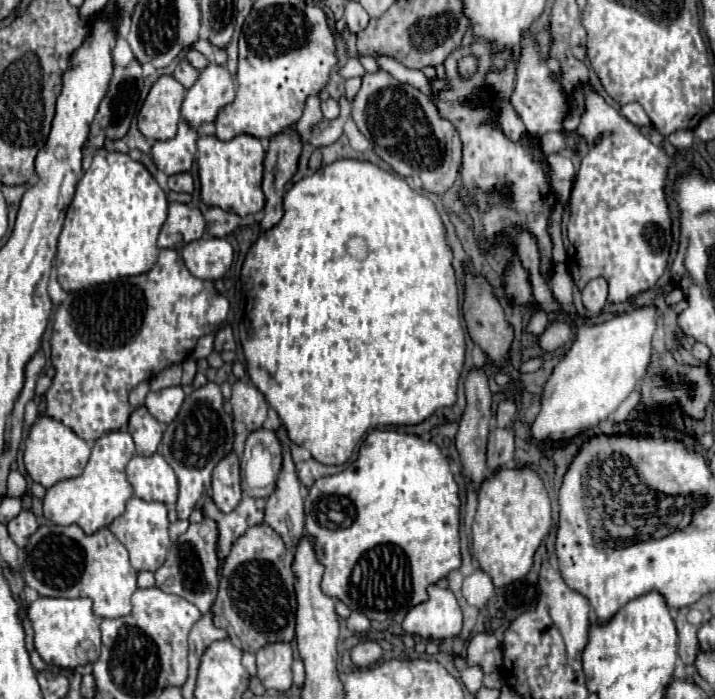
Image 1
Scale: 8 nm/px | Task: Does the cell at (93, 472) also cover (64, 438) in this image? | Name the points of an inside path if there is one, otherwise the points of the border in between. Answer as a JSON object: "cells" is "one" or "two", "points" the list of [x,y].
{"cells":"two","points":[[47,490],[64,479],[71,479],[81,475],[90,458],[92,445]]}

